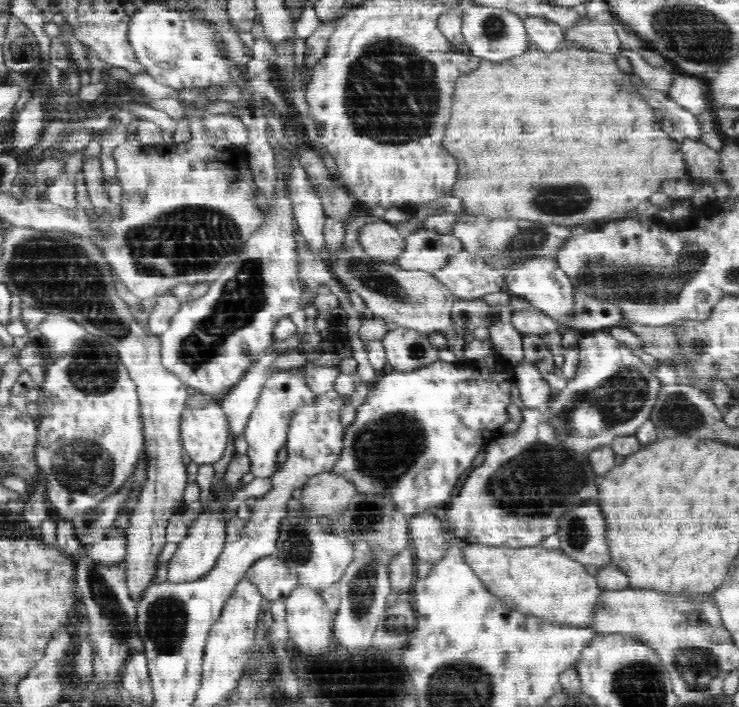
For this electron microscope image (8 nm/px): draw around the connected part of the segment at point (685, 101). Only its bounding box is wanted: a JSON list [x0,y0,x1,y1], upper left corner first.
[666,74,709,115]

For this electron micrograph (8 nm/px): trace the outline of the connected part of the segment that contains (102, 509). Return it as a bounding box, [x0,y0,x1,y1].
[70,485,128,546]

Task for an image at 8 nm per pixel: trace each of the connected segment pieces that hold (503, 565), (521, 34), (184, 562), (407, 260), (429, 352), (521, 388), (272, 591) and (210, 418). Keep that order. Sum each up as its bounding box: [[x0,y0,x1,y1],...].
[[462,543,600,627],[462,3,530,63],[166,503,227,584],[396,228,465,272],[381,325,439,370],[514,360,554,408],[245,555,298,601],[181,401,228,464]]

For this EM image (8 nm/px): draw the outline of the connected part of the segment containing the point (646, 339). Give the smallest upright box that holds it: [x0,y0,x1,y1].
[629,323,678,364]

